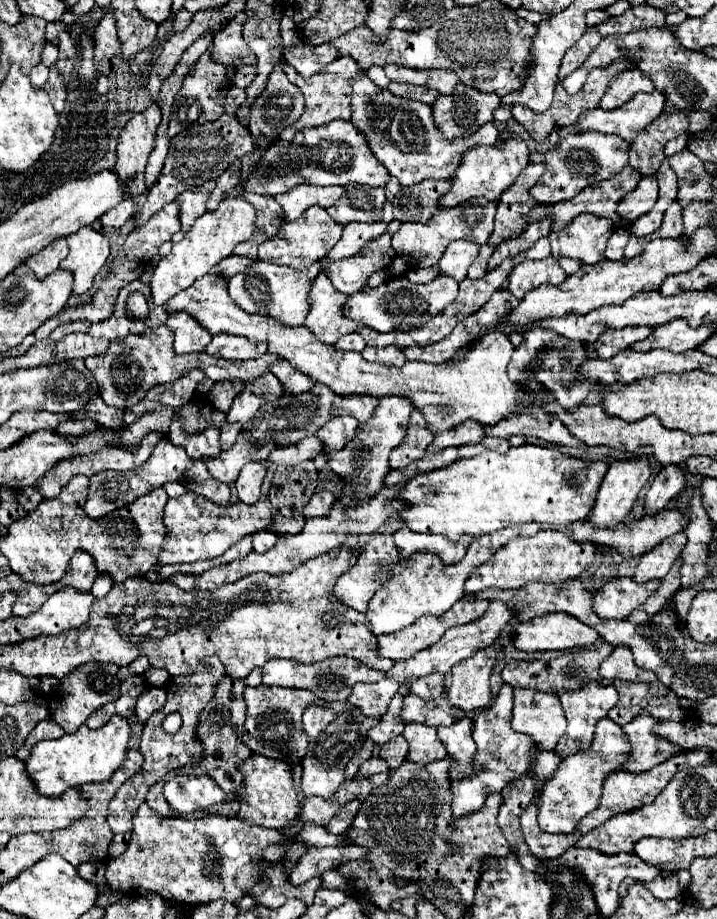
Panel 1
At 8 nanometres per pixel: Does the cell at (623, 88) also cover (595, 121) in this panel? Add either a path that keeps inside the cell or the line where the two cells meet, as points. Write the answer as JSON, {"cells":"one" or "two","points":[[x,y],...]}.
{"cells":"two","points":[[600,107],[608,111],[622,108],[639,92],[649,93],[655,89]]}

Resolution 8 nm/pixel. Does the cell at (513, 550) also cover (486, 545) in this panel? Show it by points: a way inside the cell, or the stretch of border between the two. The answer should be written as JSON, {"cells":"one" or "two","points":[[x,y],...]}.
{"cells":"two","points":[[481,564],[487,563],[487,560],[490,560],[491,556],[494,556],[495,552],[503,548],[509,540],[516,537],[528,537]]}

